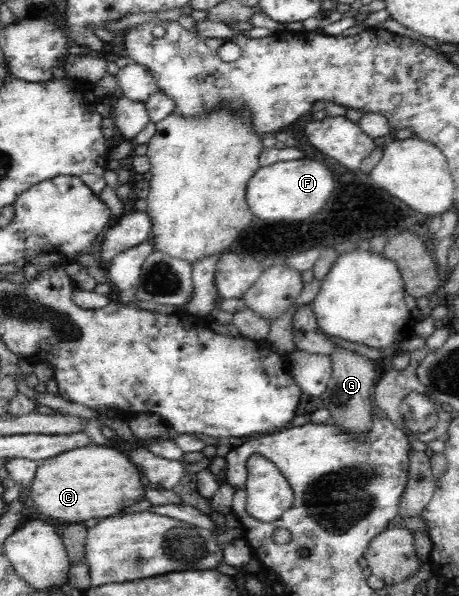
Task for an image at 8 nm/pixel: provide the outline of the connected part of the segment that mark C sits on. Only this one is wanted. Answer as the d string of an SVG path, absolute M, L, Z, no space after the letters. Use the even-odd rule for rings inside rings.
M88 445L38 462L31 485L20 487L19 500L25 519L49 516L59 526L84 523L89 518L103 519L122 512L144 496L138 468L112 447Z

